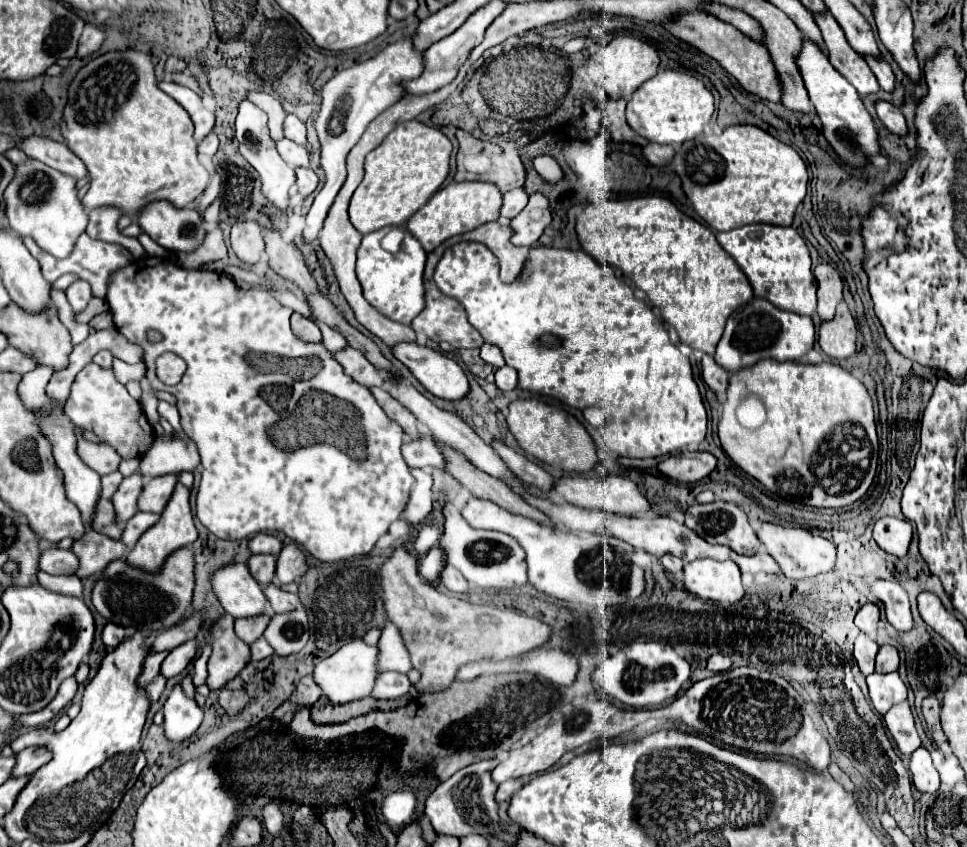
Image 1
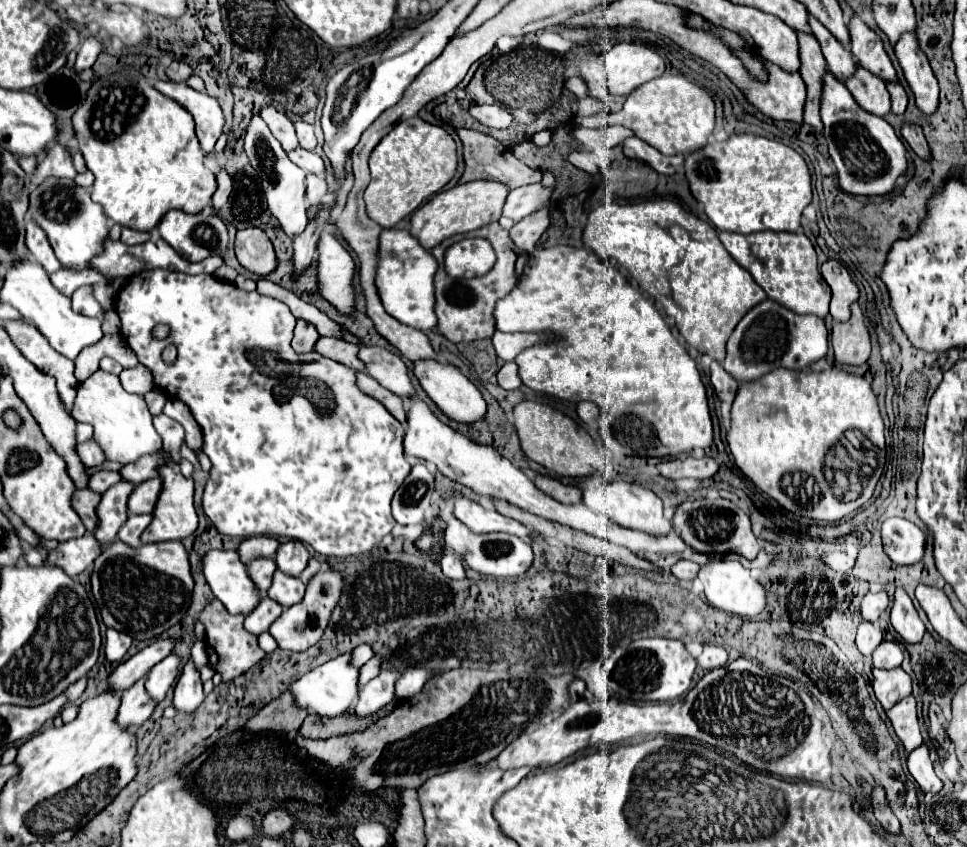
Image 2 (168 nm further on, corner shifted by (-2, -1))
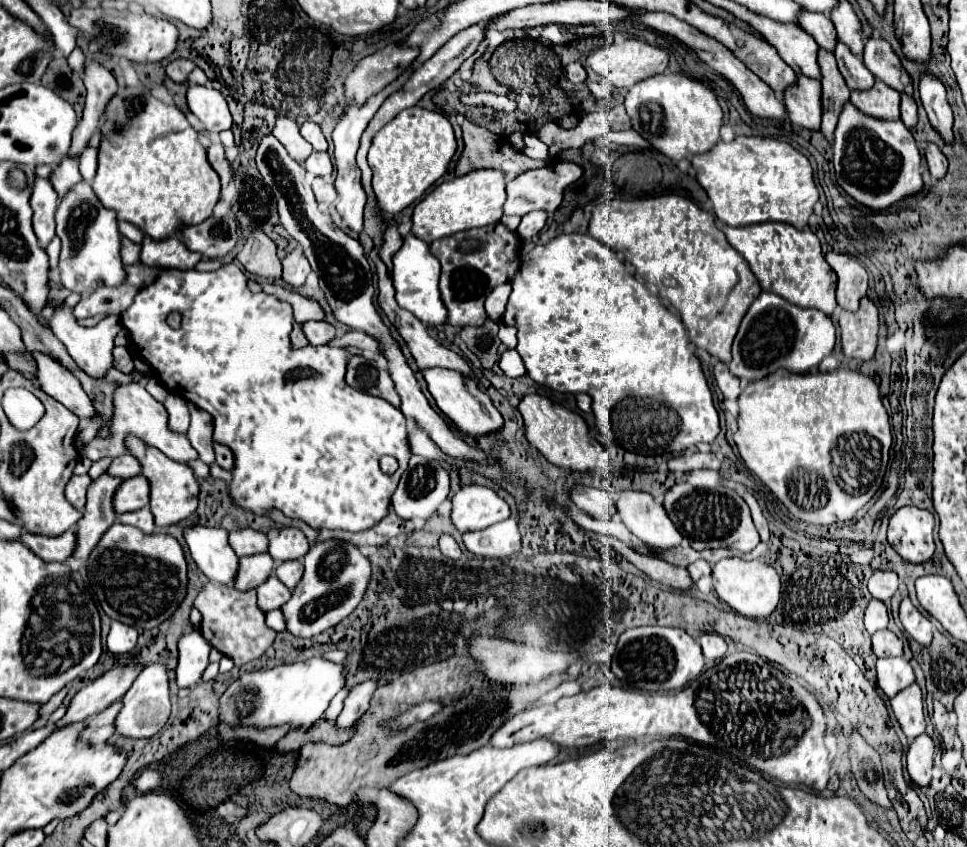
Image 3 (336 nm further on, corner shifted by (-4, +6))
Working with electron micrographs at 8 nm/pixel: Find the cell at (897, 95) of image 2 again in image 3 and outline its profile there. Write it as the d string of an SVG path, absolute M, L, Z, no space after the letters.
M902 94L902 102L900 102L900 118L902 122L912 128L916 124L916 102L912 96L904 96Z

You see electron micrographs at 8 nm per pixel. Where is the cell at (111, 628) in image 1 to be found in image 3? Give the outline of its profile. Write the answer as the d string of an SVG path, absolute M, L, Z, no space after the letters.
M112 622L112 628L108 632L108 650L112 654L128 654L136 646L136 628Z

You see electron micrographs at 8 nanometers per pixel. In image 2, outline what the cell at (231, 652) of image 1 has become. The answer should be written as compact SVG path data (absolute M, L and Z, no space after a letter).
M214 599L210 601L202 613L200 613L200 623L206 627L206 653L210 659L210 665L222 673L224 681L230 681L242 673L246 673L250 667L254 667L266 653L258 647L258 637L248 633L244 629L244 615L232 615L226 611L222 601Z

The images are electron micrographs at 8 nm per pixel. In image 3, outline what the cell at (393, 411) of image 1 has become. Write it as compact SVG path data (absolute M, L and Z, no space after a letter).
M364 354L352 356L348 362L346 382L360 392L388 400L394 408L400 406L400 396L392 384L392 378L388 376L388 370L374 358L370 360Z

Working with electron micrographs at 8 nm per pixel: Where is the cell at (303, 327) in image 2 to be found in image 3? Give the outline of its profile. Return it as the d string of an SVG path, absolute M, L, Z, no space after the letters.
M294 324L294 330L292 330L292 334L290 334L290 340L292 340L292 346L294 348L304 348L304 346L308 346L308 340L306 340L306 336L304 336L304 332L302 332L302 324Z

